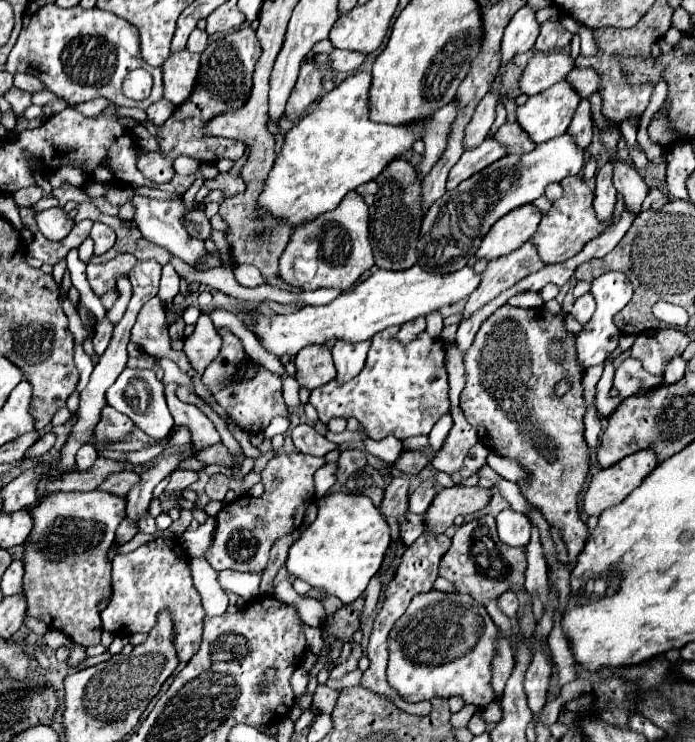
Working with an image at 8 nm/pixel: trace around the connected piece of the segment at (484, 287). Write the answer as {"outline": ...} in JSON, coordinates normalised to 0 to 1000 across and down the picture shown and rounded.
{"outline":[[[767,325],[753,327],[732,344],[706,349],[701,363],[695,365],[692,384],[681,392],[681,398],[675,398],[675,406],[666,416],[666,433],[678,427],[683,419],[689,419],[695,411],[701,411],[706,403],[747,381],[753,373],[776,365],[781,357],[784,354],[778,352]]]}

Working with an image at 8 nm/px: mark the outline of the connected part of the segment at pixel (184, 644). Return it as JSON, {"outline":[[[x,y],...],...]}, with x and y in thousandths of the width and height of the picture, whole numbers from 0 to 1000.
{"outline":[[[226,724],[206,737],[165,748],[163,753],[163,805],[151,823],[145,826],[148,848],[160,853],[214,853],[220,840],[226,840],[226,826],[240,823],[252,842],[252,875],[260,894],[269,894],[286,875],[292,832],[289,805],[278,791],[278,778],[272,767],[272,753],[263,732],[249,732],[249,726]]]}

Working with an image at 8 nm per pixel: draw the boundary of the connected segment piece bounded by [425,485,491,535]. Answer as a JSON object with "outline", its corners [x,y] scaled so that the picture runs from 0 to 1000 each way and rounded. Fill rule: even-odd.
{"outline":[[[655,654],[649,659],[635,659],[612,689],[612,708],[620,721],[635,721],[652,708],[658,694],[675,694],[695,686],[704,670],[706,662],[692,656]]]}

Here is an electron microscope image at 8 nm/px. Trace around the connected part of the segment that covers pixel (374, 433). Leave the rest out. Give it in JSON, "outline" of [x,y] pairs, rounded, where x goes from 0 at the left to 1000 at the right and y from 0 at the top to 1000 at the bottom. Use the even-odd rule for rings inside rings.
{"outline":[[[574,441],[545,446],[534,460],[531,481],[522,500],[499,516],[473,513],[447,527],[445,543],[456,551],[465,570],[491,562],[511,562],[531,581],[534,592],[551,592],[568,586],[586,592],[594,586],[614,586],[635,557],[646,554],[646,519],[643,500],[637,497],[637,462],[623,460],[614,449],[606,449],[591,465],[580,468],[568,451]]]}

